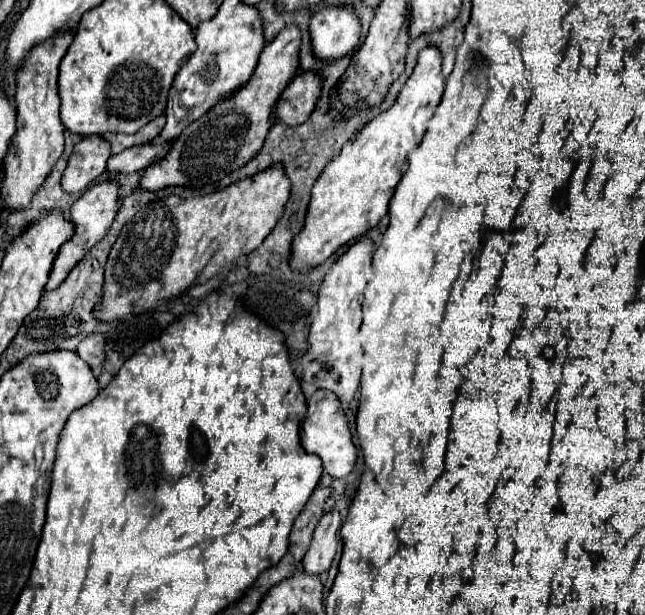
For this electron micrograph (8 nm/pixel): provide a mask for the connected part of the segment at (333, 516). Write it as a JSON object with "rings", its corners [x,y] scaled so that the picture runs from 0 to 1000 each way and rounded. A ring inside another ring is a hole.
{"rings":[[[510,831],[507,837],[501,837],[501,844],[495,847],[488,867],[485,867],[485,880],[482,889],[476,893],[473,906],[470,906],[470,928],[479,935],[498,935],[507,932],[519,899],[522,899],[522,867],[529,857],[529,841],[522,831]]]}

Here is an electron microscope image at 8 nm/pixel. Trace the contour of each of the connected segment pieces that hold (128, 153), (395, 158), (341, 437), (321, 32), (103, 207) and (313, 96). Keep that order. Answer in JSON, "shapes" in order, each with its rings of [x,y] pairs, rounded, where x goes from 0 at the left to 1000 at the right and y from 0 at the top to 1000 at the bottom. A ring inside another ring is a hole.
{"shapes":[[[[231,229],[231,236],[209,236],[203,242],[194,242],[184,252],[172,252],[166,262],[166,275],[181,278],[181,281],[188,281],[188,278],[191,281],[222,278],[234,265],[240,265],[253,252],[259,252],[265,236],[268,236],[265,229],[259,229],[259,236],[237,236],[237,229]]],[[[659,76],[650,83],[647,106],[637,125],[622,141],[612,167],[572,197],[550,226],[532,236],[529,249],[501,275],[485,301],[482,330],[467,379],[454,392],[451,431],[464,441],[479,441],[498,431],[513,411],[544,389],[563,385],[572,369],[581,369],[591,350],[600,350],[603,327],[628,278],[628,262],[637,242],[653,233],[662,200],[674,184],[690,145],[684,122],[687,89],[681,76]]],[[[491,633],[479,649],[476,649],[476,675],[467,694],[467,724],[479,733],[498,743],[501,763],[513,776],[538,776],[553,750],[553,727],[547,724],[547,711],[541,701],[541,688],[535,678],[535,668],[519,646],[519,639],[507,633]]],[[[516,8],[485,21],[479,50],[488,93],[522,96],[535,93],[550,80],[550,73],[557,73],[560,34],[544,8]]],[[[172,291],[147,298],[144,304],[138,304],[113,330],[113,337],[110,337],[110,359],[116,363],[116,382],[95,402],[95,408],[91,408],[85,428],[82,428],[82,441],[79,441],[79,450],[76,450],[76,460],[73,460],[70,470],[91,467],[91,460],[104,450],[104,444],[116,434],[116,428],[141,405],[141,398],[153,395],[166,382],[166,376],[169,376],[169,369],[172,369],[172,363],[175,363],[175,356],[178,356],[178,350],[184,343],[181,330],[184,330],[184,298],[172,294]]],[[[488,115],[457,122],[426,174],[429,193],[445,203],[464,203],[476,197],[498,154],[498,141],[501,141],[501,122]]]]}

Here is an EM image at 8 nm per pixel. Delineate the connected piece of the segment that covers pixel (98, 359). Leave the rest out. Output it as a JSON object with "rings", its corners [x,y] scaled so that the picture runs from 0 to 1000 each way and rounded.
{"rings":[[[147,541],[147,545],[141,545],[141,548],[132,548],[132,551],[122,558],[119,574],[122,574],[122,580],[126,580],[138,597],[150,600],[150,597],[157,597],[160,584],[163,584],[163,577],[160,577],[160,558],[163,558],[163,551]]]}

